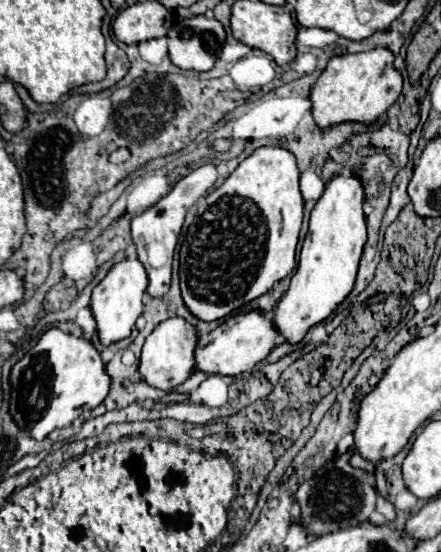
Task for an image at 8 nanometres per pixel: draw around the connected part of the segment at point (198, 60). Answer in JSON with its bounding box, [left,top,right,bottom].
[169,16,225,72]

